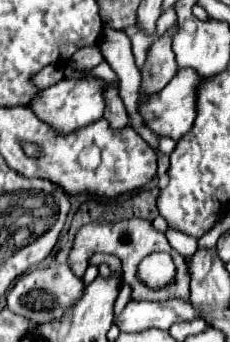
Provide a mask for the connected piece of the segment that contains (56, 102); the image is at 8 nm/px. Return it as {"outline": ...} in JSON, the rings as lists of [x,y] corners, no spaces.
{"outline":[[[61,80],[35,96],[29,102],[29,110],[41,122],[47,122],[55,130],[55,134],[71,134],[103,116],[103,86],[107,86],[103,80]]]}

